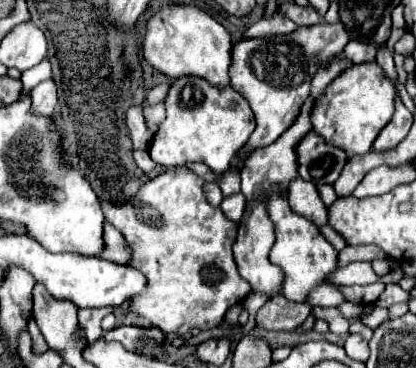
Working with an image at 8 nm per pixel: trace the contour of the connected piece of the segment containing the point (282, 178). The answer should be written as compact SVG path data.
M334 58L334 62L330 62L330 66L326 70L320 70L314 76L314 86L312 86L312 98L308 98L308 102L302 106L300 116L296 118L294 126L290 126L290 130L286 130L286 134L282 134L276 142L272 142L270 146L258 148L254 150L246 160L244 166L240 170L242 176L242 194L246 196L246 212L244 218L240 222L238 228L238 236L234 242L234 260L238 264L238 272L240 276L252 286L252 290L256 294L264 294L268 298L280 296L282 294L282 282L284 282L284 272L280 266L272 264L268 260L268 252L274 244L274 224L270 222L268 214L266 214L266 194L270 190L272 184L278 184L282 190L288 190L288 184L292 178L298 176L296 172L296 158L294 158L294 142L298 142L298 138L302 138L302 134L310 132L310 110L314 106L314 100L322 94L322 90L348 66L350 62L346 62L346 58Z

